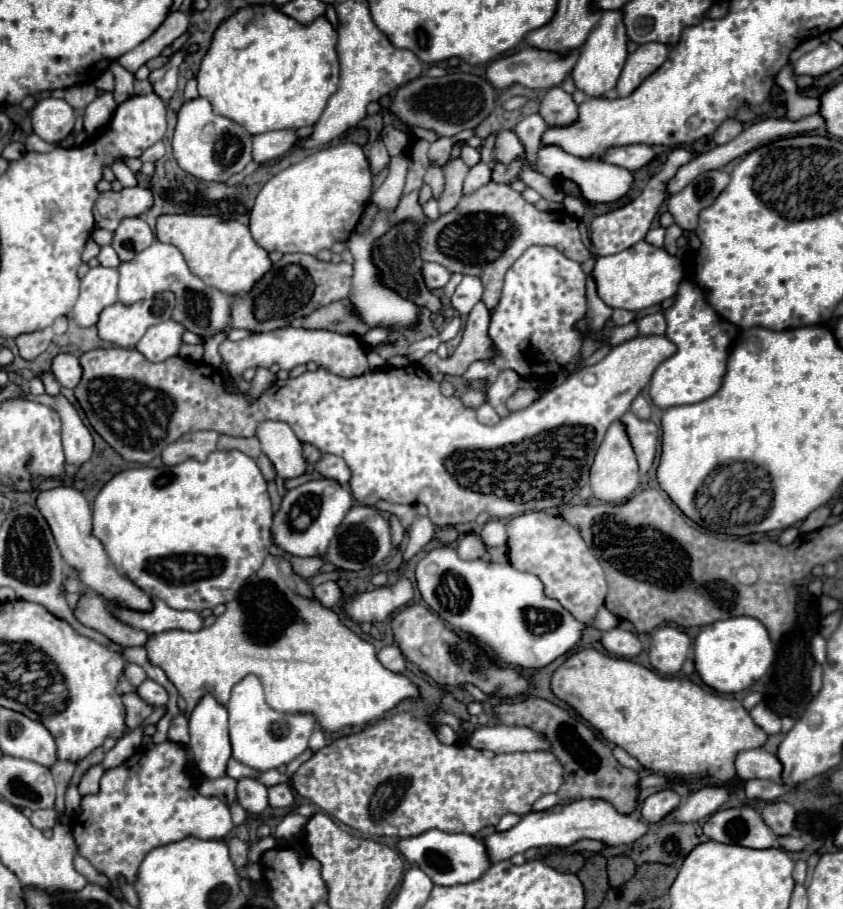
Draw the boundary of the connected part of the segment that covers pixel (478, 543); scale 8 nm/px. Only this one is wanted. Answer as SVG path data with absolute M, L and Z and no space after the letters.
M467 532L467 534L459 540L457 552L459 552L459 556L465 558L465 560L475 560L475 558L481 558L481 556L487 552L487 546L485 546L485 542L481 540L479 534Z

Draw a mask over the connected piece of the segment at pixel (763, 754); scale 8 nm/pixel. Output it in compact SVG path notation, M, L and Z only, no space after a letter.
M763 748L741 750L735 758L735 770L741 780L769 778L773 782L779 782L781 778L781 764L777 762L777 756L769 754Z

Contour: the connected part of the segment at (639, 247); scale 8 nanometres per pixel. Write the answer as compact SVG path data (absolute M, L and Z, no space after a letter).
M645 240L611 256L595 256L595 266L593 266L593 280L597 284L599 298L611 308L621 308L631 312L639 312L643 308L649 308L653 304L659 304L675 296L681 278L683 278L683 268L679 258L669 256L663 248L655 248Z

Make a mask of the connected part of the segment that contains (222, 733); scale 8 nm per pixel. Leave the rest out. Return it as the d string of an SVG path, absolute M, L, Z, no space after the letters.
M205 694L197 706L193 708L189 716L189 734L191 734L191 750L193 758L199 766L199 770L207 778L221 778L225 776L225 766L227 760L231 758L231 744L229 744L229 734L227 734L227 708L221 704L213 694Z

